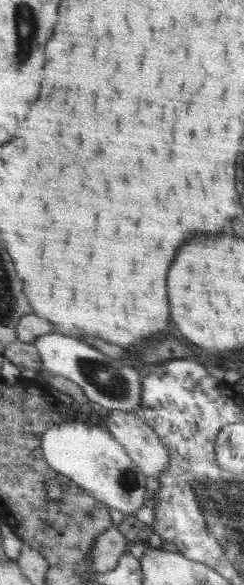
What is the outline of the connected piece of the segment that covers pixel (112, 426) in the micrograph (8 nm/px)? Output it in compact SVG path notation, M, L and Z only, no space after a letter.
M110 410L106 428L118 440L145 476L158 478L170 466L170 451L149 425L133 411Z

